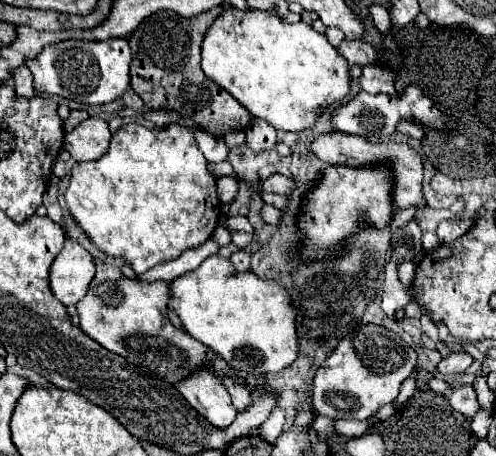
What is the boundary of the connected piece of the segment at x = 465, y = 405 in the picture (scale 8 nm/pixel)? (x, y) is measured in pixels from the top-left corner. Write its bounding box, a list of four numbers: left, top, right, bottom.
[450,385,480,417]

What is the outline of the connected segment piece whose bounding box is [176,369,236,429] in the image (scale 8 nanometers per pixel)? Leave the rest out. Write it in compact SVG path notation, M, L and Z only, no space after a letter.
M208 369L196 371L190 379L184 379L176 389L188 399L188 403L214 427L226 429L236 419L236 409L230 401L230 393L220 383L218 375Z

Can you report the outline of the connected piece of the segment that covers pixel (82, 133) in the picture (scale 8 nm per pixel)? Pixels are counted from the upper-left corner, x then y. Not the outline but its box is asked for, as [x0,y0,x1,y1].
[64,117,110,163]

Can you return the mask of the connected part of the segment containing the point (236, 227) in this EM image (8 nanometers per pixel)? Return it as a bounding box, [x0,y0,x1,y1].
[224,217,254,233]

